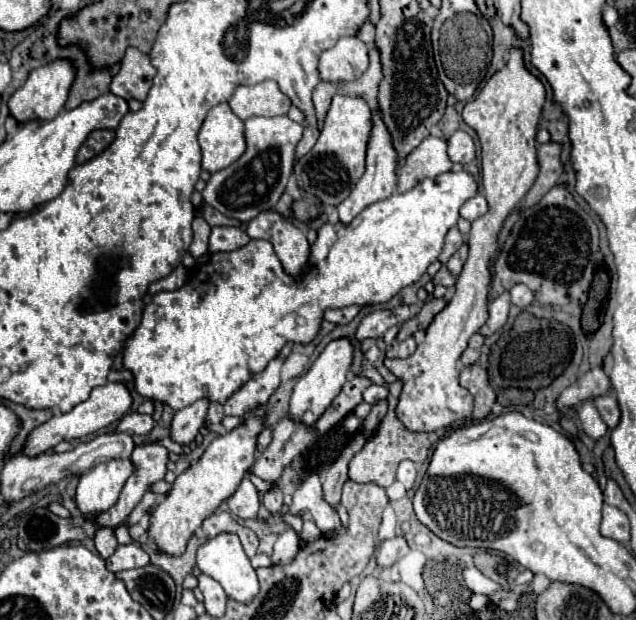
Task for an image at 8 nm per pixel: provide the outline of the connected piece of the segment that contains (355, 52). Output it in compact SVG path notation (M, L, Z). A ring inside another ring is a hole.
M356 36L340 38L330 50L320 54L320 62L318 62L318 72L322 82L352 82L360 78L366 68L368 68L368 46L360 42Z

